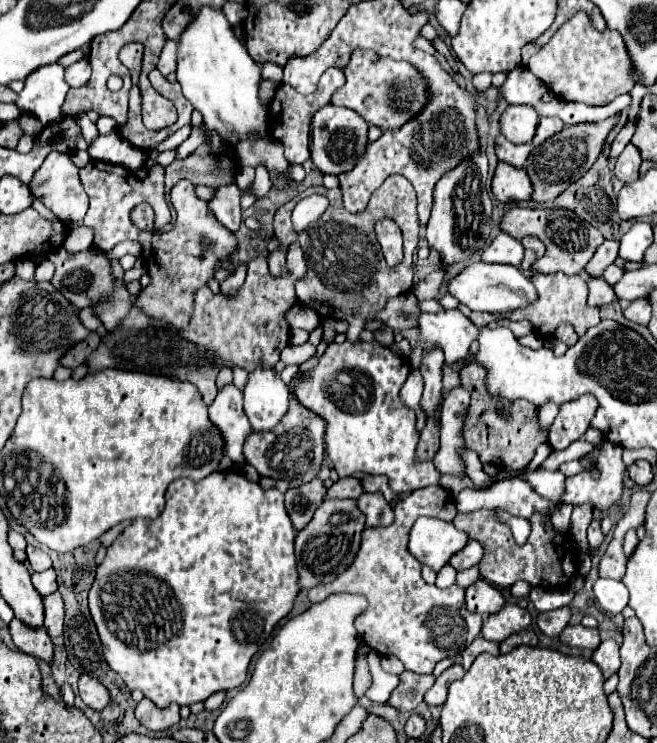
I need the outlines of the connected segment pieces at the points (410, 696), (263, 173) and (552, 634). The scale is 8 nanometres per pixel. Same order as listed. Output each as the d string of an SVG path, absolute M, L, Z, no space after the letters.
M403 672L401 682L395 688L395 692L389 698L389 704L401 712L413 710L423 702L423 694L433 686L435 676L433 674L413 674L413 672Z
M257 166L257 172L255 174L255 184L253 184L253 192L257 194L257 198L263 198L271 188L271 182L269 182L269 172L265 166Z
M563 606L563 608L557 608L557 610L549 610L549 612L541 612L537 616L537 626L539 630L549 636L549 638L557 638L561 634L561 630L567 626L571 618L571 610L569 606Z

